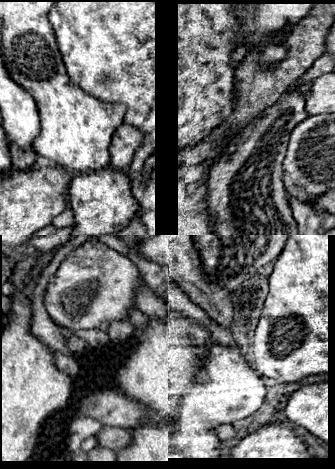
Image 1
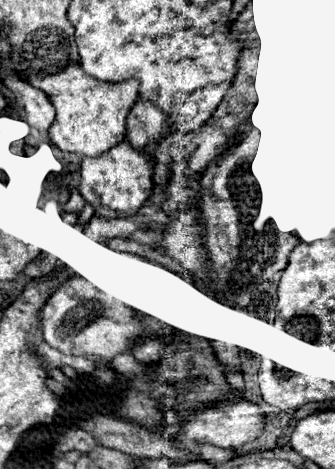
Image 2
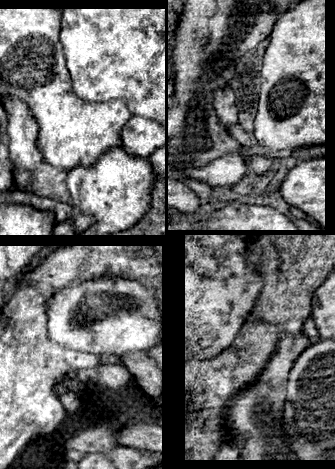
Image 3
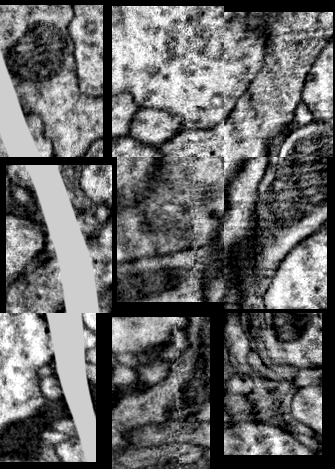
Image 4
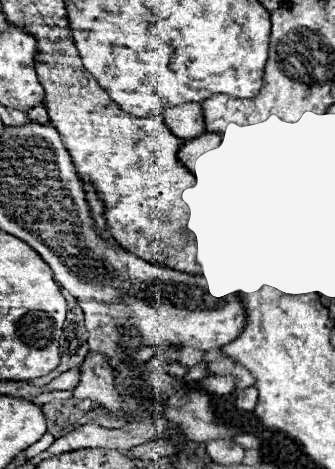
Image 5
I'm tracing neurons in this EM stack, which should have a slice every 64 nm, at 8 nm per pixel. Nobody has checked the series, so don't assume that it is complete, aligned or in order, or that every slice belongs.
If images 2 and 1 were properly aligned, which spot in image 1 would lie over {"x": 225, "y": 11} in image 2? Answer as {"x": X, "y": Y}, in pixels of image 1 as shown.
{"x": 238, "y": 40}

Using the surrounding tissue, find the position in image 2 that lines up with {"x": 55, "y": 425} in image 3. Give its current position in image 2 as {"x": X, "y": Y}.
{"x": 56, "y": 419}

